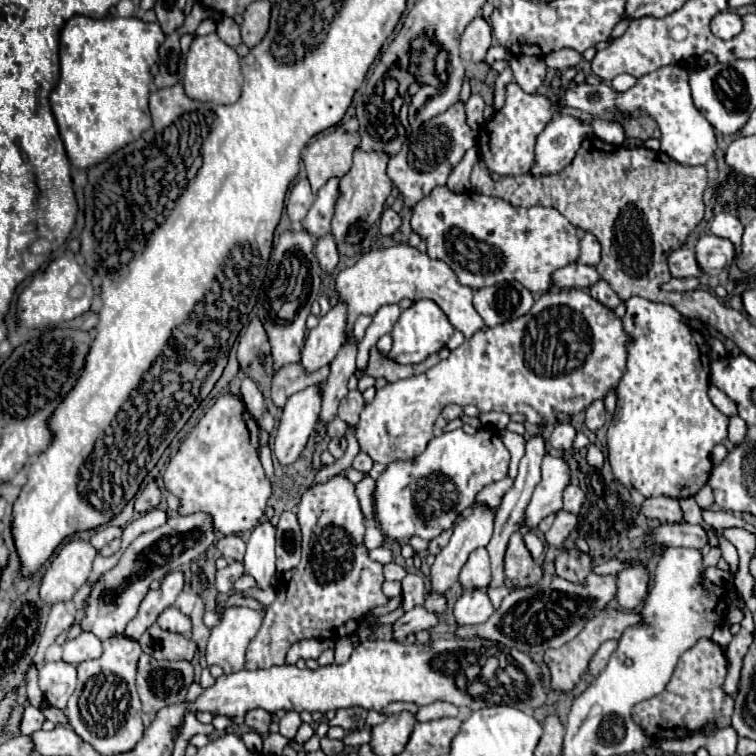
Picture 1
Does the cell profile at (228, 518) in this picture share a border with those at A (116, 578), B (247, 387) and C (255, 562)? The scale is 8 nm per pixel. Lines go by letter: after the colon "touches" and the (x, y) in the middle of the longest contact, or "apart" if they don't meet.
A: touches (203, 514)
B: touches (246, 406)
C: touches (255, 525)

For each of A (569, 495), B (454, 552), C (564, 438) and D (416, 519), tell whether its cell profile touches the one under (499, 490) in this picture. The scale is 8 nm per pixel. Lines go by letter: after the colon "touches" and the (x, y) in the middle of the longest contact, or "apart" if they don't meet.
A: apart
B: touches (485, 506)
C: apart
D: touches (486, 484)

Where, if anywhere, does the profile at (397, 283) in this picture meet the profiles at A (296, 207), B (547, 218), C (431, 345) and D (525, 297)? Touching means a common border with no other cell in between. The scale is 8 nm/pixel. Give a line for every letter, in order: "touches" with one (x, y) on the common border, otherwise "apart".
A: apart
B: touches (450, 269)
C: touches (440, 309)
D: touches (477, 311)

